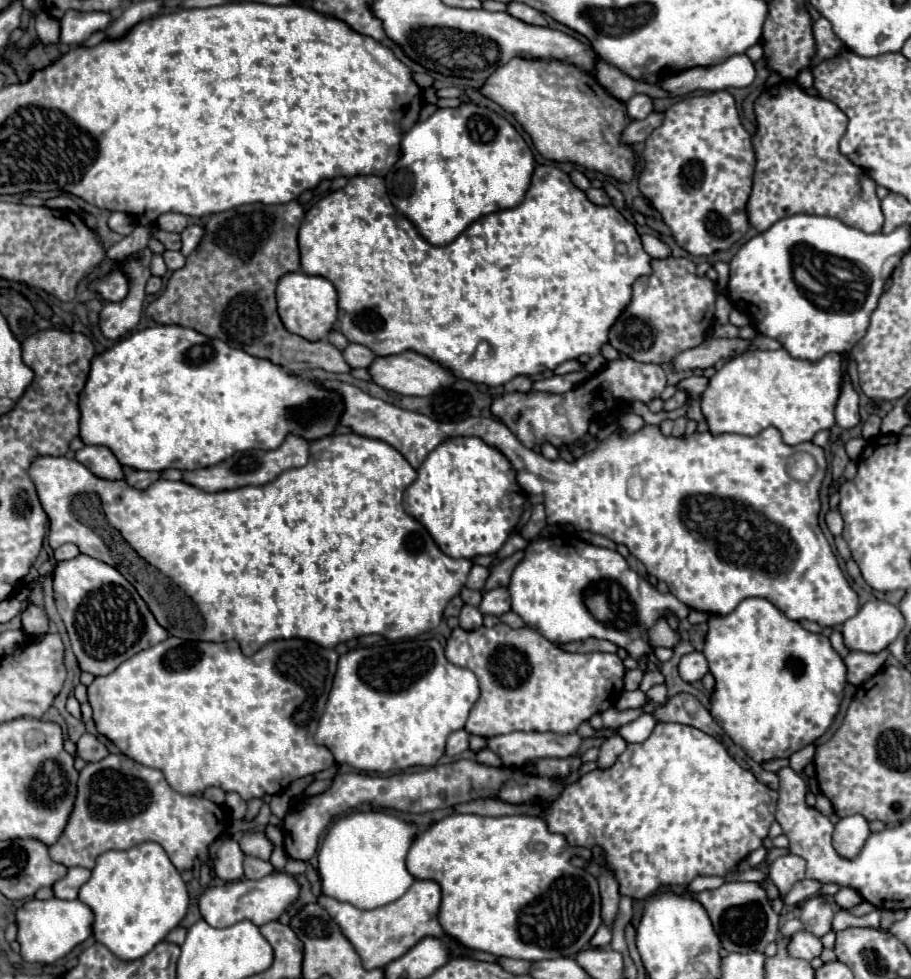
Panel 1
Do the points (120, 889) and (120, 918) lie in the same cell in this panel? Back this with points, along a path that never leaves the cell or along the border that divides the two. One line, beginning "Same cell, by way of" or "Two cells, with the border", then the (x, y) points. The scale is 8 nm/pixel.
Same cell, by way of (114, 904)

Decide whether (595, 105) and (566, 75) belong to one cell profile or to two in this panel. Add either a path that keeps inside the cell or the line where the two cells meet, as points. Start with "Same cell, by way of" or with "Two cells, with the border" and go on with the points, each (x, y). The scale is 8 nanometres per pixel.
Same cell, by way of (583, 88)

